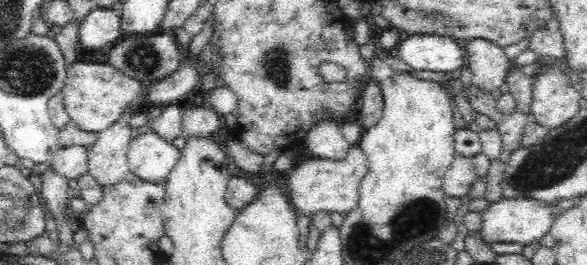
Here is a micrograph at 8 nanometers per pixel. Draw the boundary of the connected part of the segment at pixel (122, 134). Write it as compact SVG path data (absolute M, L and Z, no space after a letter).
M134 105L116 124L97 134L97 141L88 148L88 173L101 185L121 182L129 175L127 151L132 139L130 117Z

